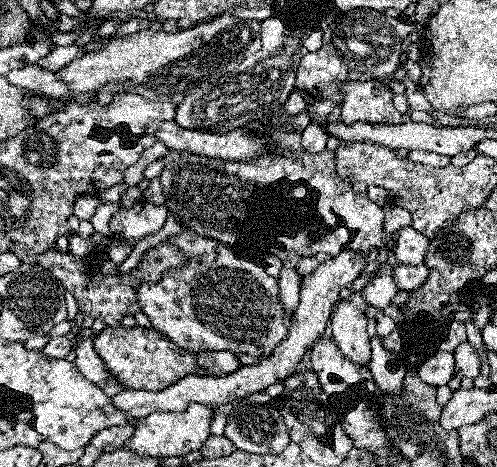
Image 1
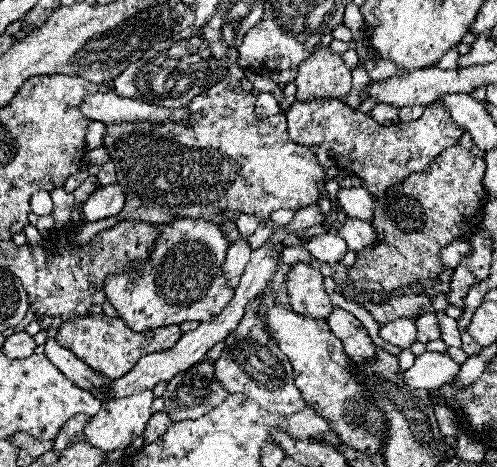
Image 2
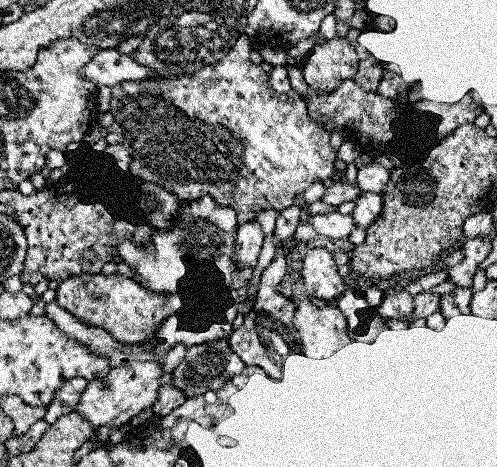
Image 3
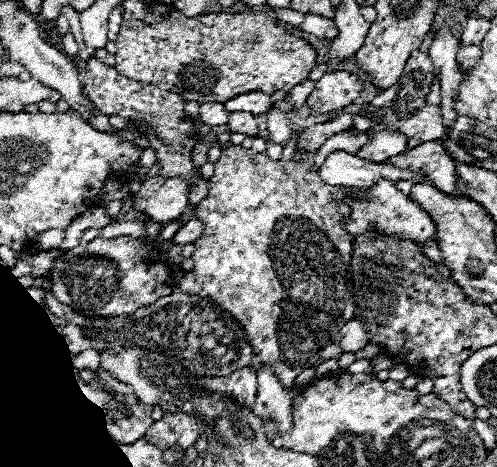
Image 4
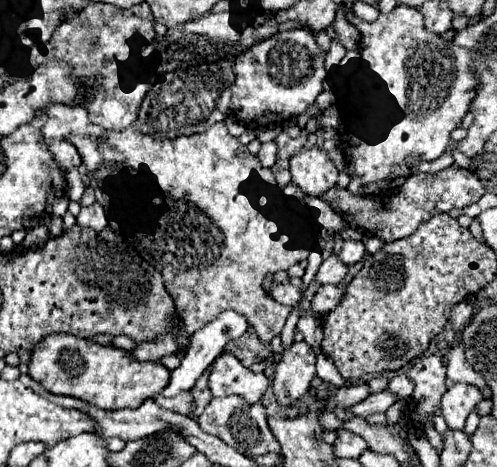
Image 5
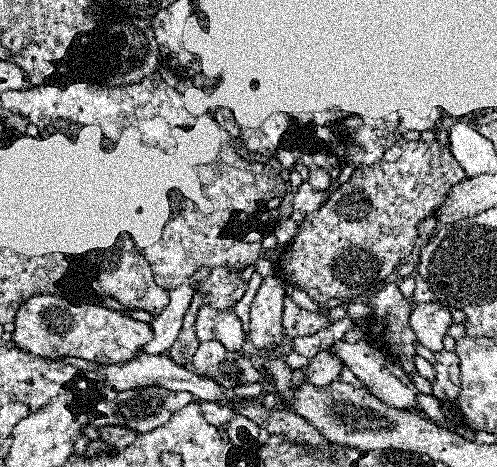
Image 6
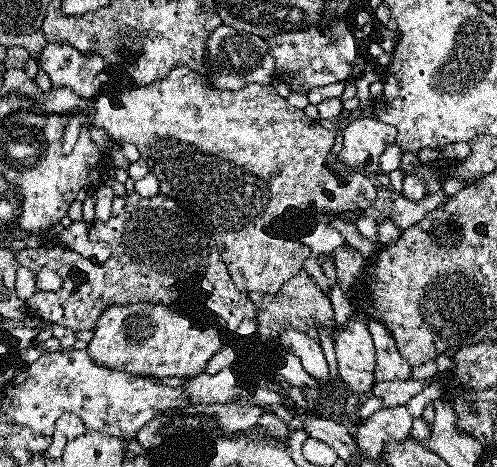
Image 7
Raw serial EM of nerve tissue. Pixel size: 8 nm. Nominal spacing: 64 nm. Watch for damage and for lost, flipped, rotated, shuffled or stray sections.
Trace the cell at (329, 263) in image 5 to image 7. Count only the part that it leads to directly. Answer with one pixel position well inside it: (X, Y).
(404, 212)

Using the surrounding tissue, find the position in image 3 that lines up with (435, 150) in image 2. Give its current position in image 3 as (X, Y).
(452, 128)

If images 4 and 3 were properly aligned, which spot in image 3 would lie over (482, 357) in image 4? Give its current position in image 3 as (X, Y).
(20, 248)

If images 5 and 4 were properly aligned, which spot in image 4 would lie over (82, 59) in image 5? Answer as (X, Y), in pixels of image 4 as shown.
(223, 450)

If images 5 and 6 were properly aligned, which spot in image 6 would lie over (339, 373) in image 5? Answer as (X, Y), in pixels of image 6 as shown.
(307, 296)

